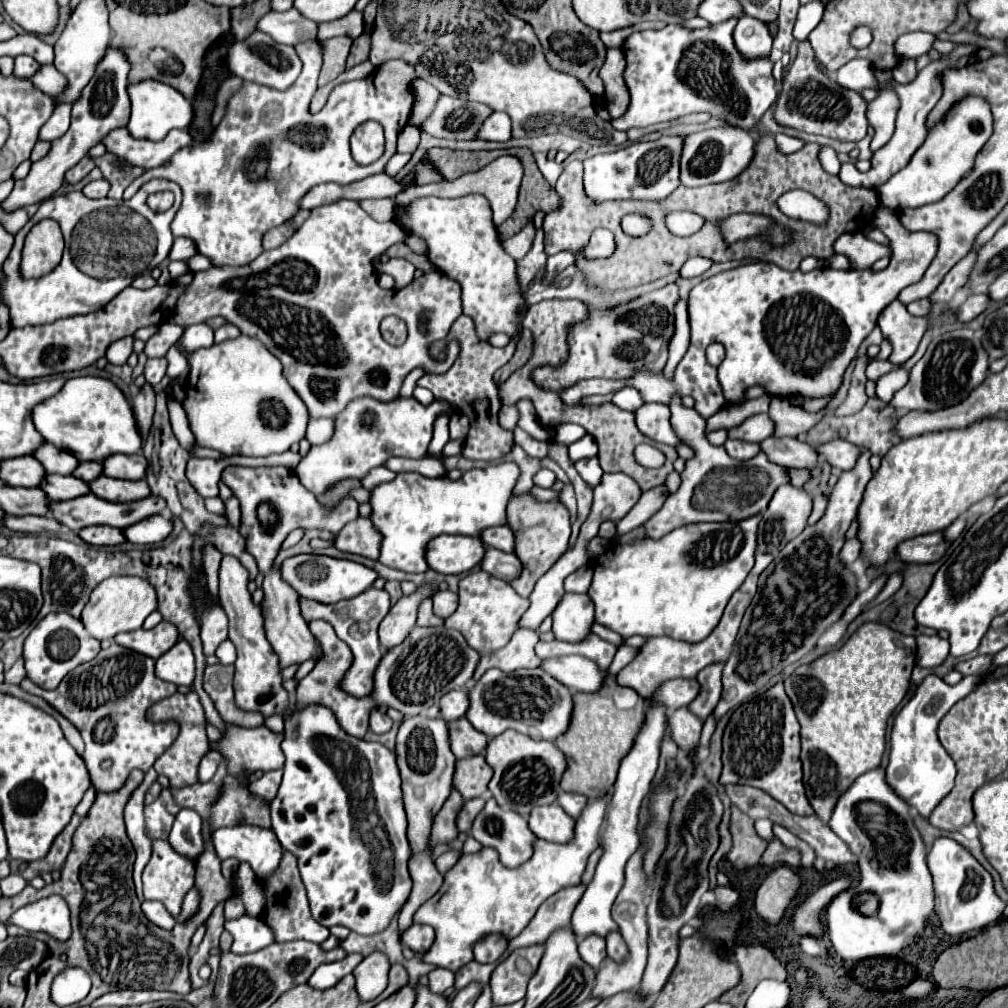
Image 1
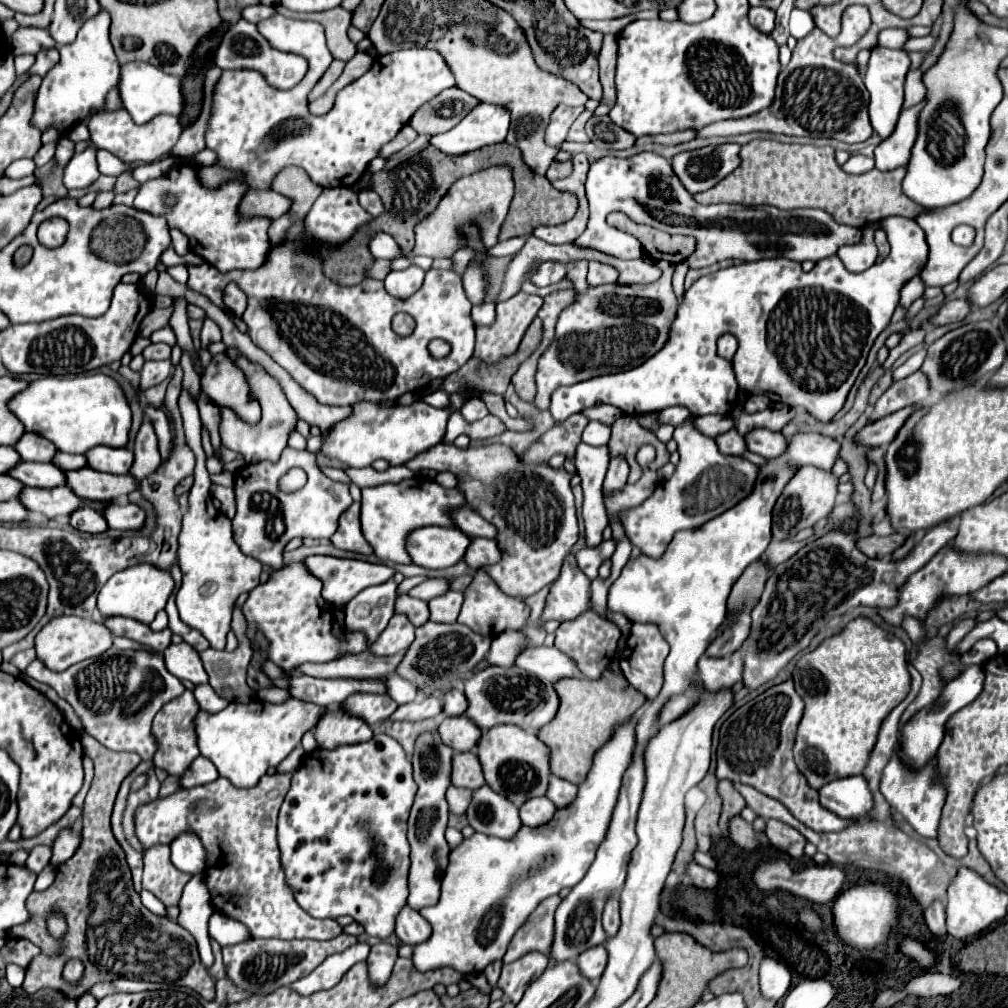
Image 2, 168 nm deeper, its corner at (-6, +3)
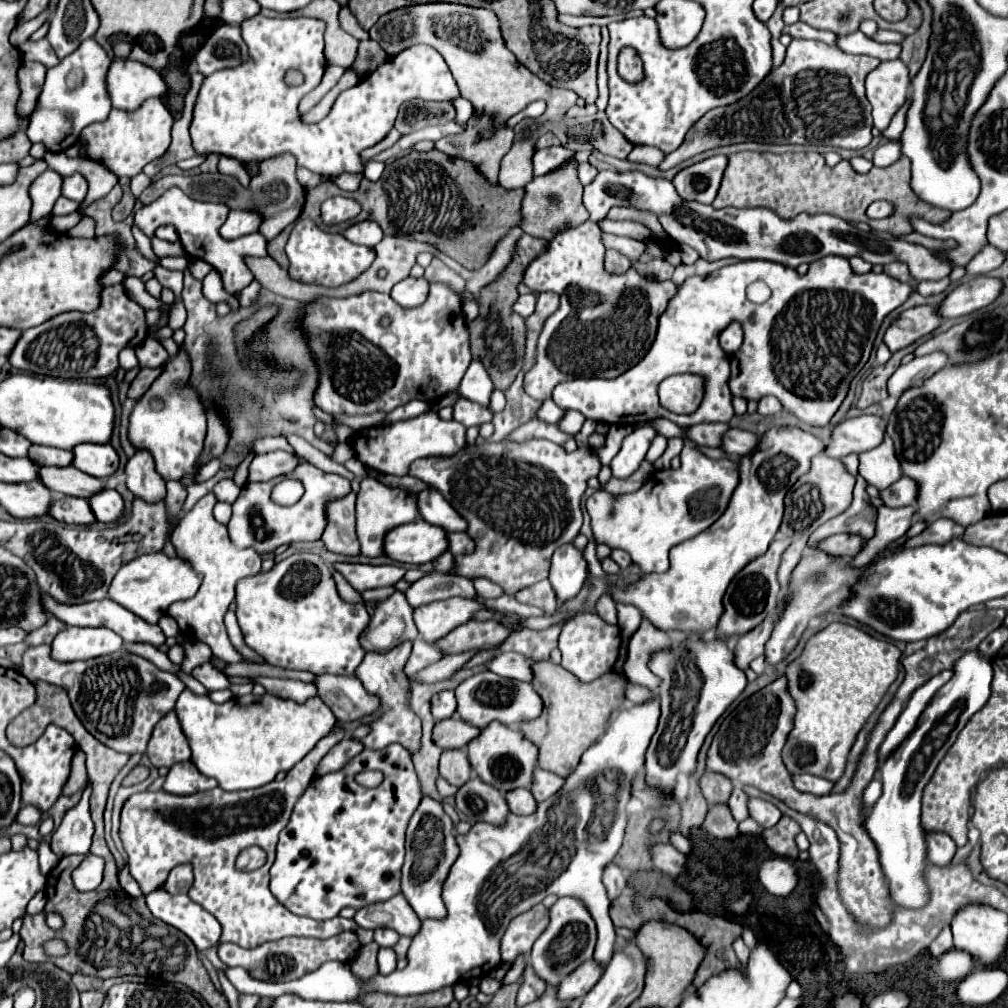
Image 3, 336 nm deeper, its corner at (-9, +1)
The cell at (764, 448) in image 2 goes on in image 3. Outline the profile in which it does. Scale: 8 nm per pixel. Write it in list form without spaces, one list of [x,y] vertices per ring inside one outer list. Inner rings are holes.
[[[729,429],[723,435],[721,441],[721,449],[729,455],[747,455],[751,453],[759,443],[759,437],[753,435],[751,431],[743,431],[743,429]]]

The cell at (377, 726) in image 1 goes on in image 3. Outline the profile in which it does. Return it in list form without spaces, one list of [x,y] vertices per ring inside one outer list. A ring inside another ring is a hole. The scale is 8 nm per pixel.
[[[321,673],[315,675],[313,683],[319,699],[327,703],[327,707],[343,723],[371,715],[379,707],[379,699],[371,697],[355,675]]]

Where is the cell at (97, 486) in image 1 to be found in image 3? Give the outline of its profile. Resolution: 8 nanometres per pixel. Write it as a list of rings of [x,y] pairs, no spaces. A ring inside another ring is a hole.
[[[41,467],[39,481],[47,485],[47,489],[51,489],[55,495],[69,495],[81,499],[89,499],[105,487],[103,481],[85,475],[75,467]]]

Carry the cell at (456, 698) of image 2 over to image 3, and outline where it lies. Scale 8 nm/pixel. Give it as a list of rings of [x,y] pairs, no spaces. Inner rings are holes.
[[[439,691],[431,697],[431,715],[435,721],[449,719],[455,713],[455,695],[453,691]]]

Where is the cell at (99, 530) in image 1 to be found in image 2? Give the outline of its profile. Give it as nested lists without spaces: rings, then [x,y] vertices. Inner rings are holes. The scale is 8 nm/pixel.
[[[90,507],[74,511],[72,517],[70,517],[70,525],[74,529],[78,529],[82,533],[90,533],[90,535],[102,535],[102,533],[108,531],[106,519],[98,511],[94,511]]]

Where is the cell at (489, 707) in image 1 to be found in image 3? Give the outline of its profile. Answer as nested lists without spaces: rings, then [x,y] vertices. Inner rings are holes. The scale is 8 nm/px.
[[[481,671],[481,673],[469,677],[467,681],[463,681],[455,689],[455,697],[457,697],[457,715],[465,723],[471,723],[479,729],[487,727],[491,721],[499,721],[507,727],[513,727],[513,725],[519,725],[523,719],[539,717],[541,709],[543,709],[541,697],[533,691],[533,687],[529,683],[505,679],[491,671]]]

